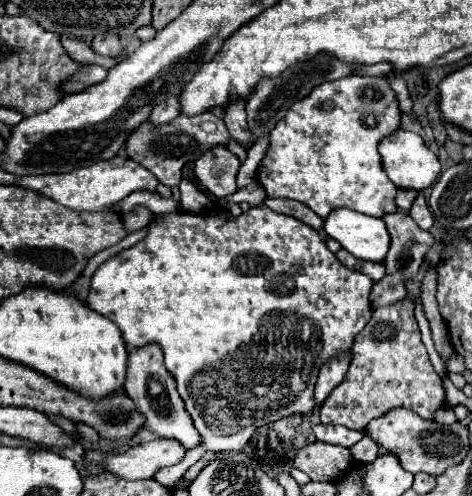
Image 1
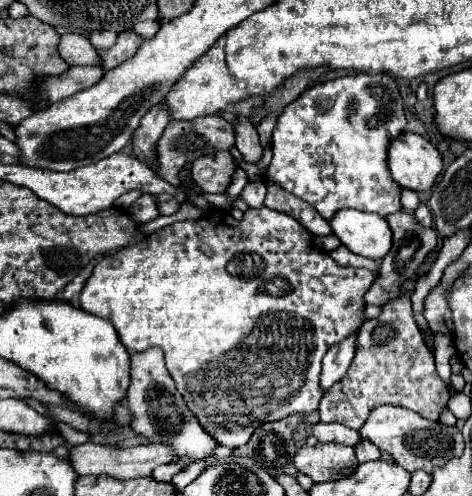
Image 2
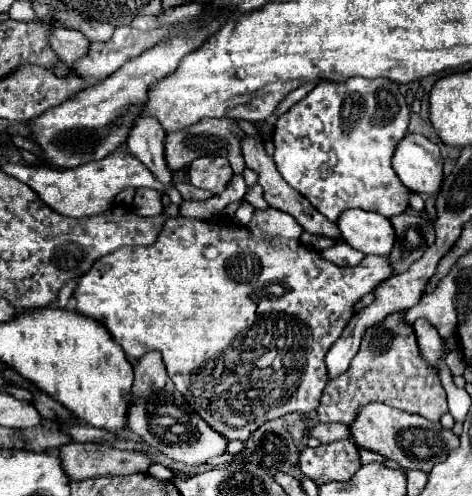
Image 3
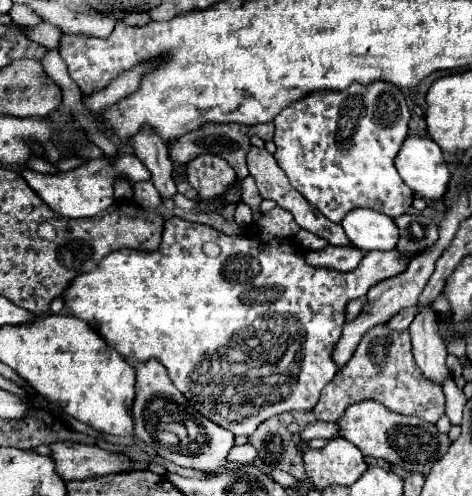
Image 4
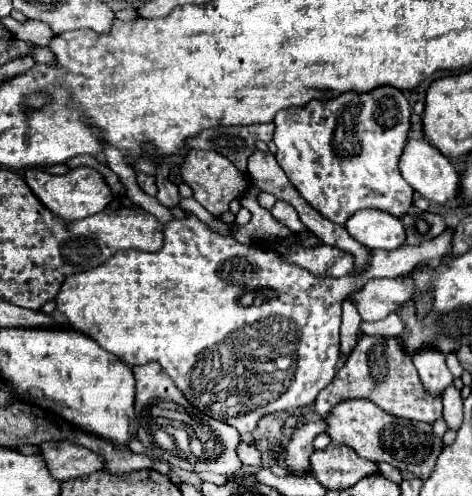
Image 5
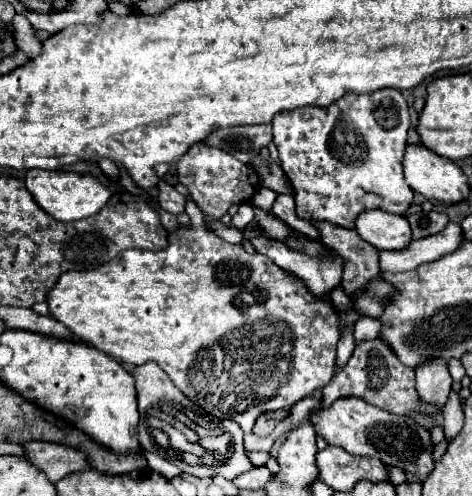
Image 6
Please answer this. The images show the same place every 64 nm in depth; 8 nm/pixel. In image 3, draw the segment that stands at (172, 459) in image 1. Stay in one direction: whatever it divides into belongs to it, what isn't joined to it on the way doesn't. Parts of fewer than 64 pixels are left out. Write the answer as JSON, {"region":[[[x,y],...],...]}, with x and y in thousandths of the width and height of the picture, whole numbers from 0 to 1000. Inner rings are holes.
{"region":[[[148,891],[127,899],[127,931],[148,968],[309,952],[322,935],[314,915],[246,907],[237,899],[195,891]]]}

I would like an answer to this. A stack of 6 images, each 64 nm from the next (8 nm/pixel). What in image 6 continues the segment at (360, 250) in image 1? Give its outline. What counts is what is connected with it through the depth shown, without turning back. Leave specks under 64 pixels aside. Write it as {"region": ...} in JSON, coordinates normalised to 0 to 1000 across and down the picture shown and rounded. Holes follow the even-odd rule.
{"region":[[[814,423],[767,427],[754,444],[754,464],[801,504],[847,504],[873,488],[873,460],[864,444]]]}

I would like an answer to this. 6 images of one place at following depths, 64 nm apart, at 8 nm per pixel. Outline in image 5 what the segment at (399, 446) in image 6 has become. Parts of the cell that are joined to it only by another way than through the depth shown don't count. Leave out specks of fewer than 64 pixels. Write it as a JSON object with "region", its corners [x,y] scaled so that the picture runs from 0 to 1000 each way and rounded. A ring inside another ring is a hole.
{"region":[[[750,802],[712,815],[686,843],[686,851],[691,875],[703,891],[742,899],[767,923],[792,931],[822,931],[852,952],[873,952],[890,968],[903,968],[915,956],[919,931],[936,911],[936,887],[915,875],[911,855],[818,835],[809,823],[771,802]]]}

